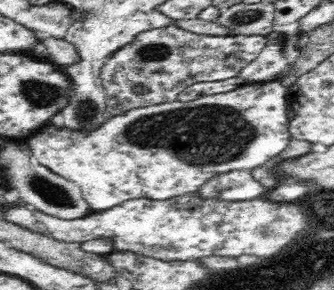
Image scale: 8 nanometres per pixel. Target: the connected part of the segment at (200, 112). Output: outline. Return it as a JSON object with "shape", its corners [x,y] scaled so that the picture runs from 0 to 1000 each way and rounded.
{"shape":[[[829,276],[746,286],[698,314],[602,331],[596,341],[485,355],[377,383],[332,400],[308,431],[263,455],[177,445],[144,431],[87,479],[93,524],[126,572],[228,631],[251,690],[281,731],[335,721],[383,686],[512,686],[593,652],[632,614],[704,586],[781,576],[835,534],[874,472],[865,390],[862,297]]]}

